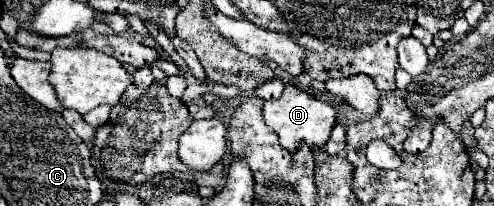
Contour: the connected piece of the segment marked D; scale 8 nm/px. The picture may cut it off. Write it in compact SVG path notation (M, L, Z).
M285 86L285 92L279 100L263 104L263 120L279 136L279 144L293 154L301 144L307 144L311 148L325 146L331 128L335 126L335 110L331 104L317 100L311 94L297 90L295 86Z

